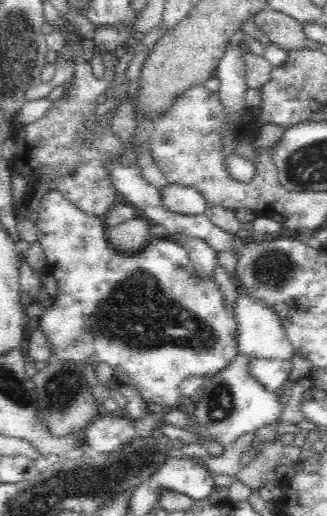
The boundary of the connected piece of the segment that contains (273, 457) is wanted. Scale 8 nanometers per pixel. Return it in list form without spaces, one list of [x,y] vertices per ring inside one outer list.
[[[281,442],[265,445],[259,454],[255,454],[246,466],[241,466],[233,479],[238,479],[250,489],[259,489],[266,478],[272,476],[278,465],[296,464],[300,457],[300,448],[293,444],[284,446]]]

